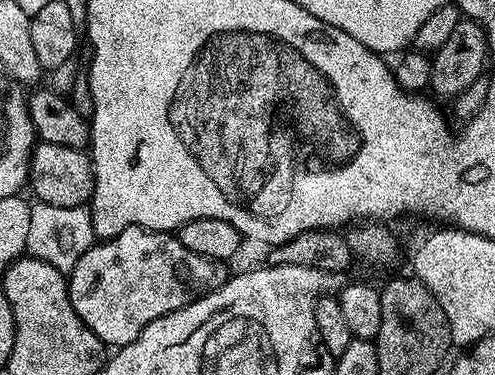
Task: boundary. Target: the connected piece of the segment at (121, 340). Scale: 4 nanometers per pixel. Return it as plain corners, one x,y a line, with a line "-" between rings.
125,228
111,240
95,242
76,262
68,274
70,301
103,345
114,344
119,349
133,342
156,318
215,292
228,279
228,272
222,268
217,260
192,254
169,231

